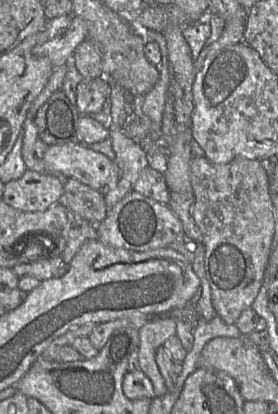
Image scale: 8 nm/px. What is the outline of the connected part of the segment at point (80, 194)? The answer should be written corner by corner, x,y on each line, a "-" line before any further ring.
75,178
64,179
64,192
59,203
64,205
73,218
81,218
99,224
108,213
103,190
96,190

